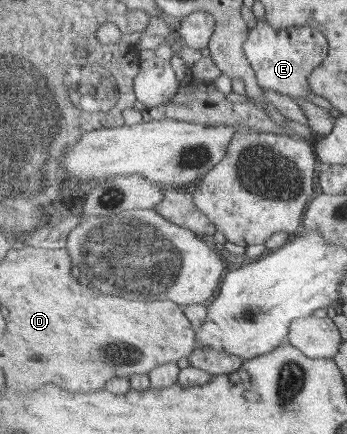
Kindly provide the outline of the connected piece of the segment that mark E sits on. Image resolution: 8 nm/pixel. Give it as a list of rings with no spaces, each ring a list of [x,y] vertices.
[[[263,16],[250,30],[244,51],[261,89],[269,94],[277,91],[293,98],[301,96],[302,99],[307,99],[307,95],[313,93],[308,83],[309,75],[328,58],[330,43],[317,28],[305,25],[276,29],[267,21],[267,17]]]

